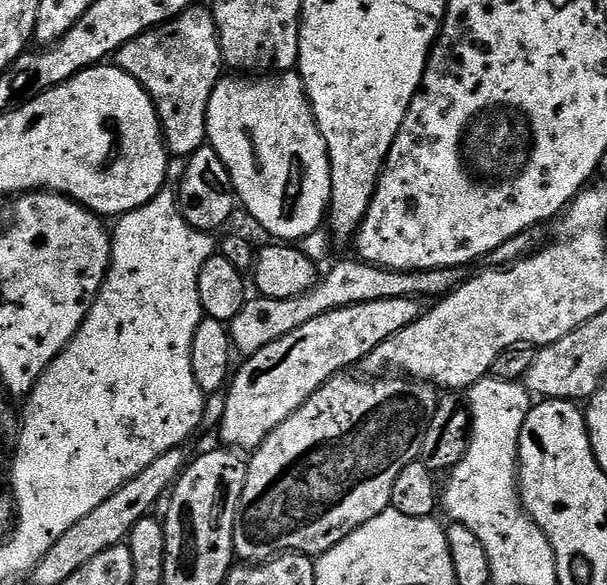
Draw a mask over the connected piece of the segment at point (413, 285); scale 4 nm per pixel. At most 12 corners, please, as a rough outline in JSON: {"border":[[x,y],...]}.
{"border":[[337,261],[306,293],[246,300],[228,322],[254,357],[332,309],[440,299],[464,268],[399,271]]}

